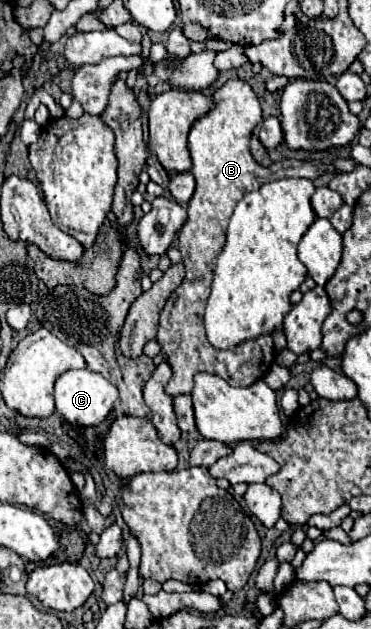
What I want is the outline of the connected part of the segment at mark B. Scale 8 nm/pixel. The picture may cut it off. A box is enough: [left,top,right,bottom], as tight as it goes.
[157,79,353,395]

